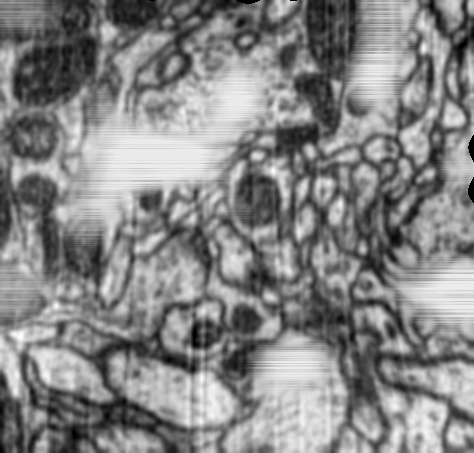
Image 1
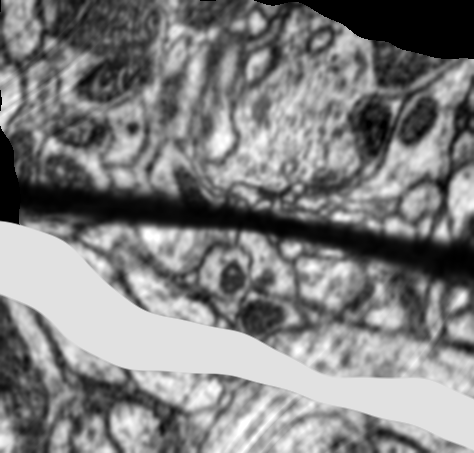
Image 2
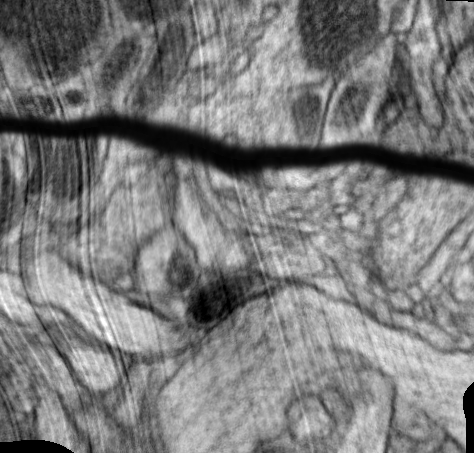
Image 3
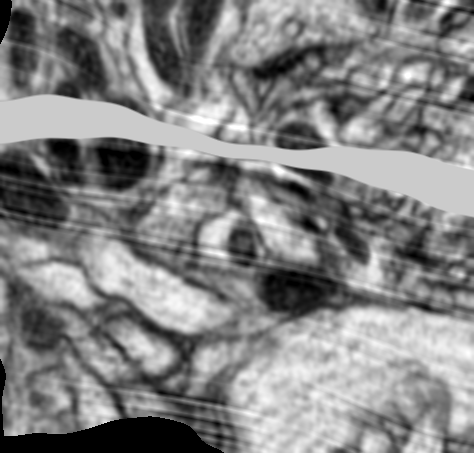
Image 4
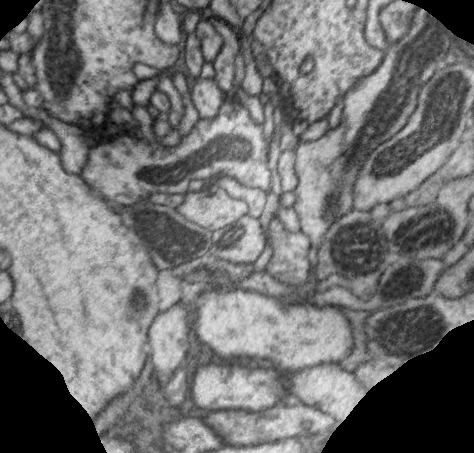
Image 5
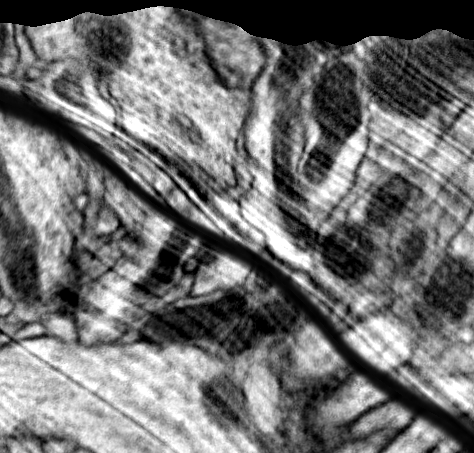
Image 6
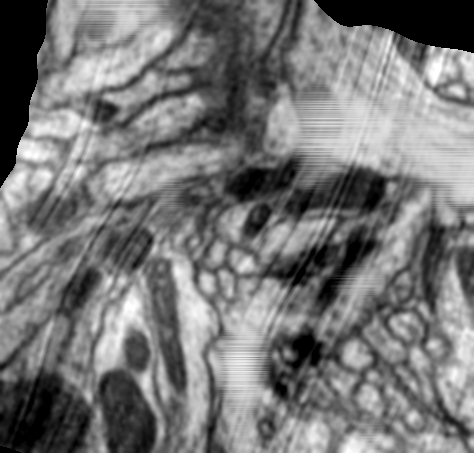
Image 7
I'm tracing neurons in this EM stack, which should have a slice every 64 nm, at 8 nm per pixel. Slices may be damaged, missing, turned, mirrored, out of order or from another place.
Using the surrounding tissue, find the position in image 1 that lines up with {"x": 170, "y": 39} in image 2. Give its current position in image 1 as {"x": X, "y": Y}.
{"x": 102, "y": 36}

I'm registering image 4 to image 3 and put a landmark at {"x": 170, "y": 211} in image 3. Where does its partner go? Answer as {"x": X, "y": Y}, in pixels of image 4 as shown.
{"x": 235, "y": 200}

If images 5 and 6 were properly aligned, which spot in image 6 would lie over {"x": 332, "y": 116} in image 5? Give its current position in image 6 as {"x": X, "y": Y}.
{"x": 247, "y": 167}

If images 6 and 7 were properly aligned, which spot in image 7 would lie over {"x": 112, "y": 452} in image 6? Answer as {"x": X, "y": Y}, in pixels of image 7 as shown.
{"x": 408, "y": 80}

